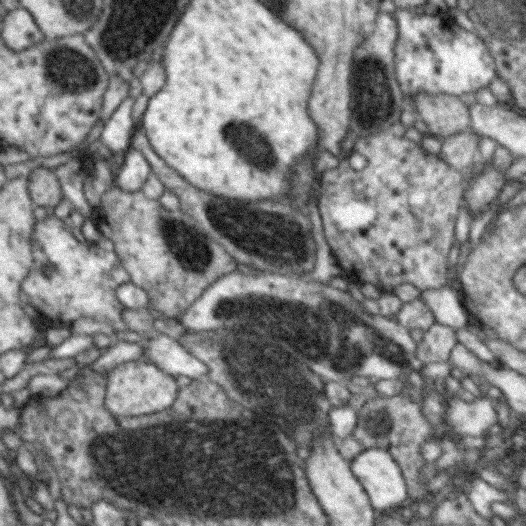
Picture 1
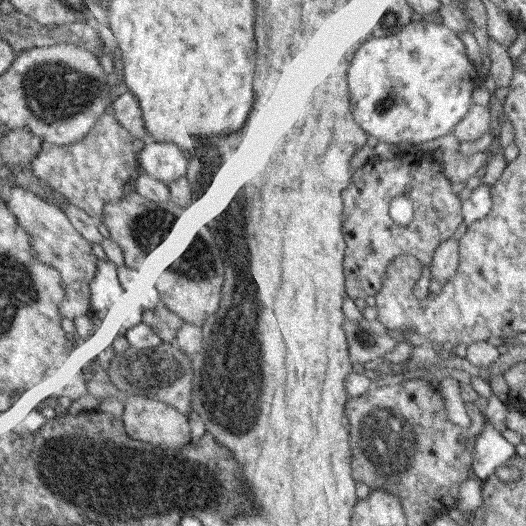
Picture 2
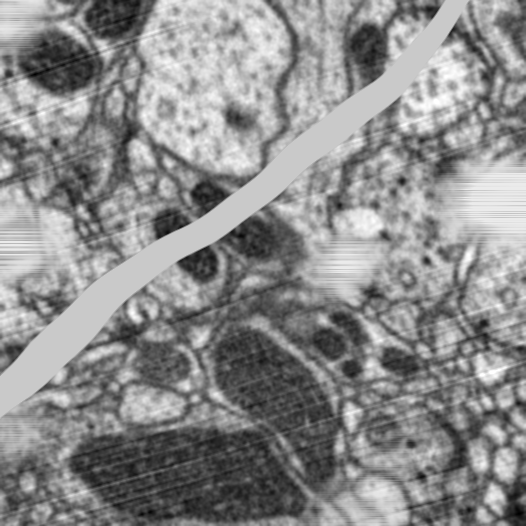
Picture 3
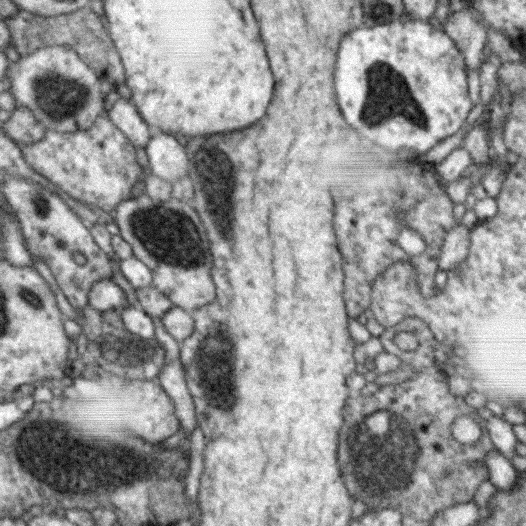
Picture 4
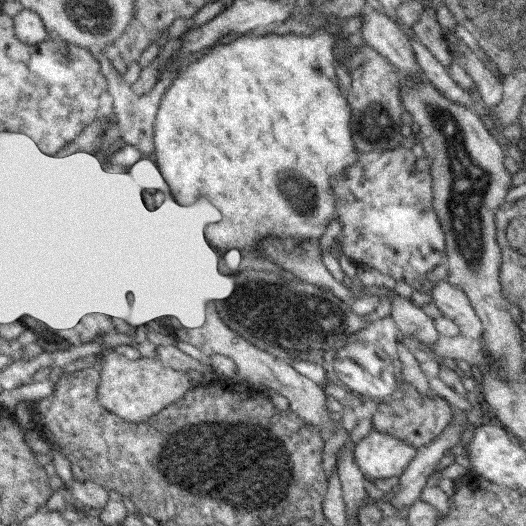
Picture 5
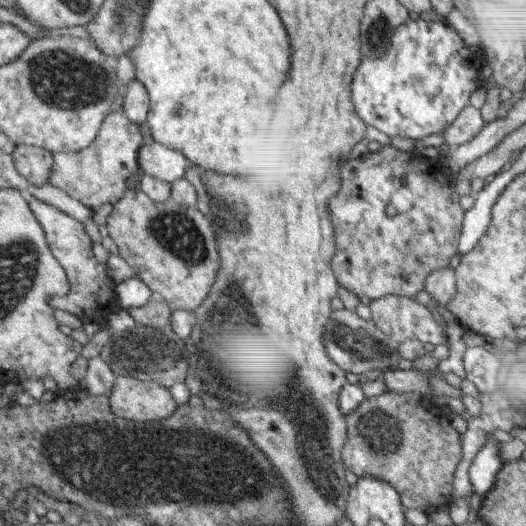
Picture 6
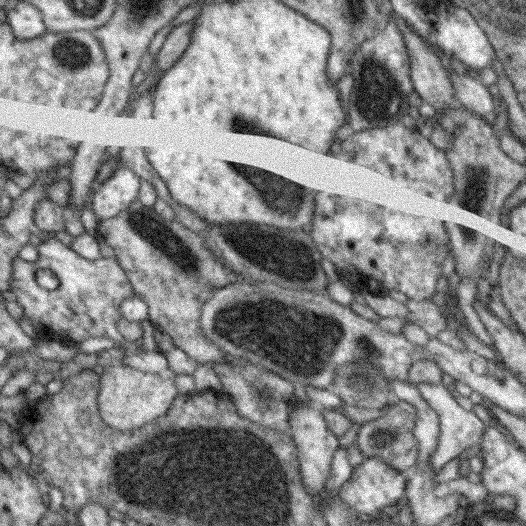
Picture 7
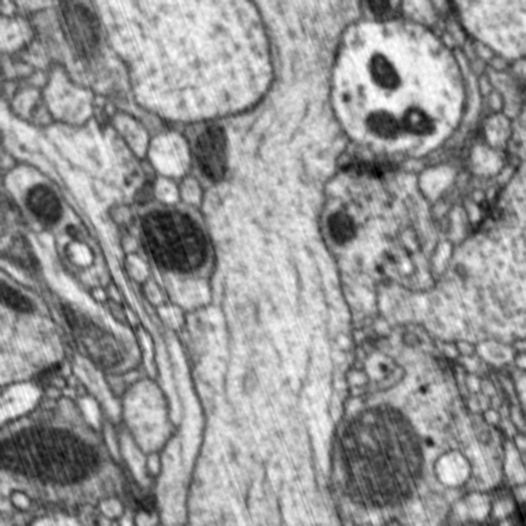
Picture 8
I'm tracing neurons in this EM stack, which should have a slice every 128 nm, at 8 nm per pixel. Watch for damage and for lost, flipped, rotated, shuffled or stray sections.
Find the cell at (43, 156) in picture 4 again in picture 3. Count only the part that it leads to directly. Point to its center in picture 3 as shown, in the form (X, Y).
(87, 168)

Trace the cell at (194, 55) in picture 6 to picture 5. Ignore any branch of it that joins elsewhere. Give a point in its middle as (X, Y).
(247, 140)

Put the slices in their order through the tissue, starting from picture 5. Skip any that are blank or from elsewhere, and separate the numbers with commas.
5, 7, 1, 3, 6, 2, 4, 8

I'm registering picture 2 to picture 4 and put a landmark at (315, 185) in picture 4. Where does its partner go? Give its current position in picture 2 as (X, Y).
(322, 187)

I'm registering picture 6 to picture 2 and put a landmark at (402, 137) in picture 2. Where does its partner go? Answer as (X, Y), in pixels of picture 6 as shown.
(399, 139)

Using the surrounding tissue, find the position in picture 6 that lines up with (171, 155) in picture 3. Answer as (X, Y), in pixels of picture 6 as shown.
(179, 165)

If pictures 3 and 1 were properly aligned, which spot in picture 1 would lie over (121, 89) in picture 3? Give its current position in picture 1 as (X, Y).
(132, 102)

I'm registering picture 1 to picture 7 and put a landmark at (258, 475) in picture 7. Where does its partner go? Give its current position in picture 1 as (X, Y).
(263, 460)

